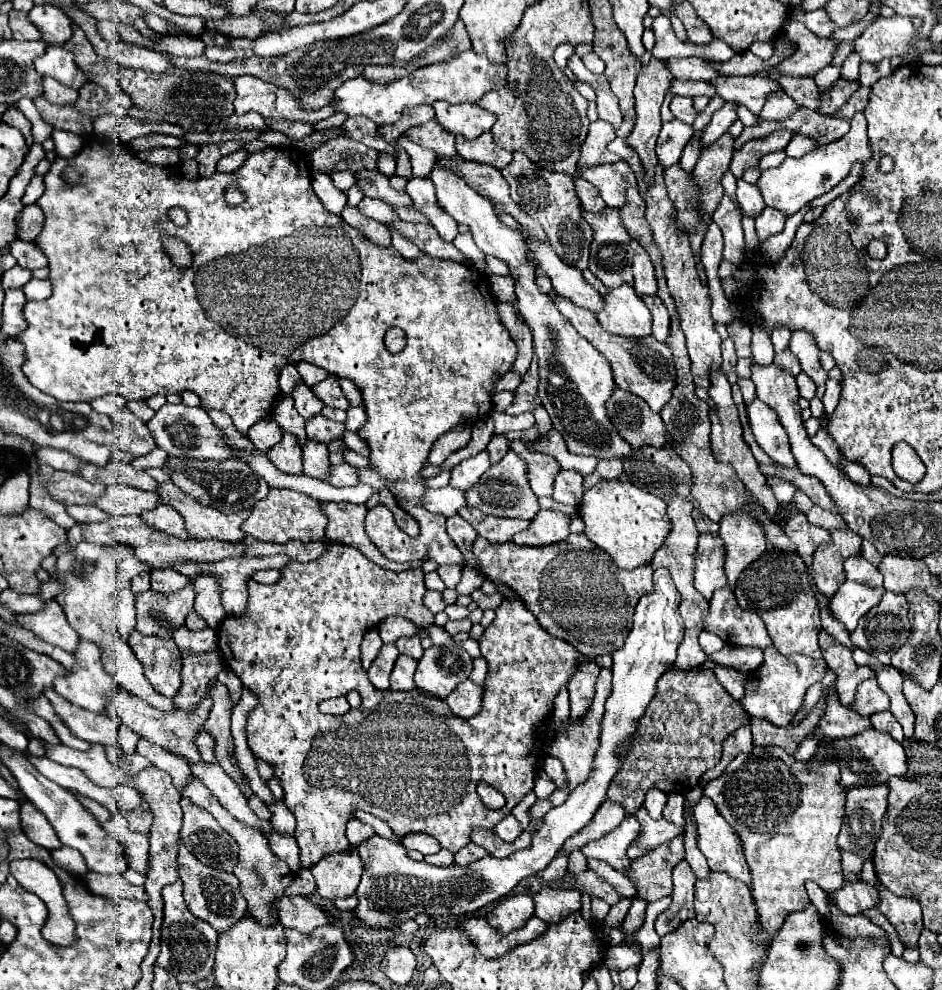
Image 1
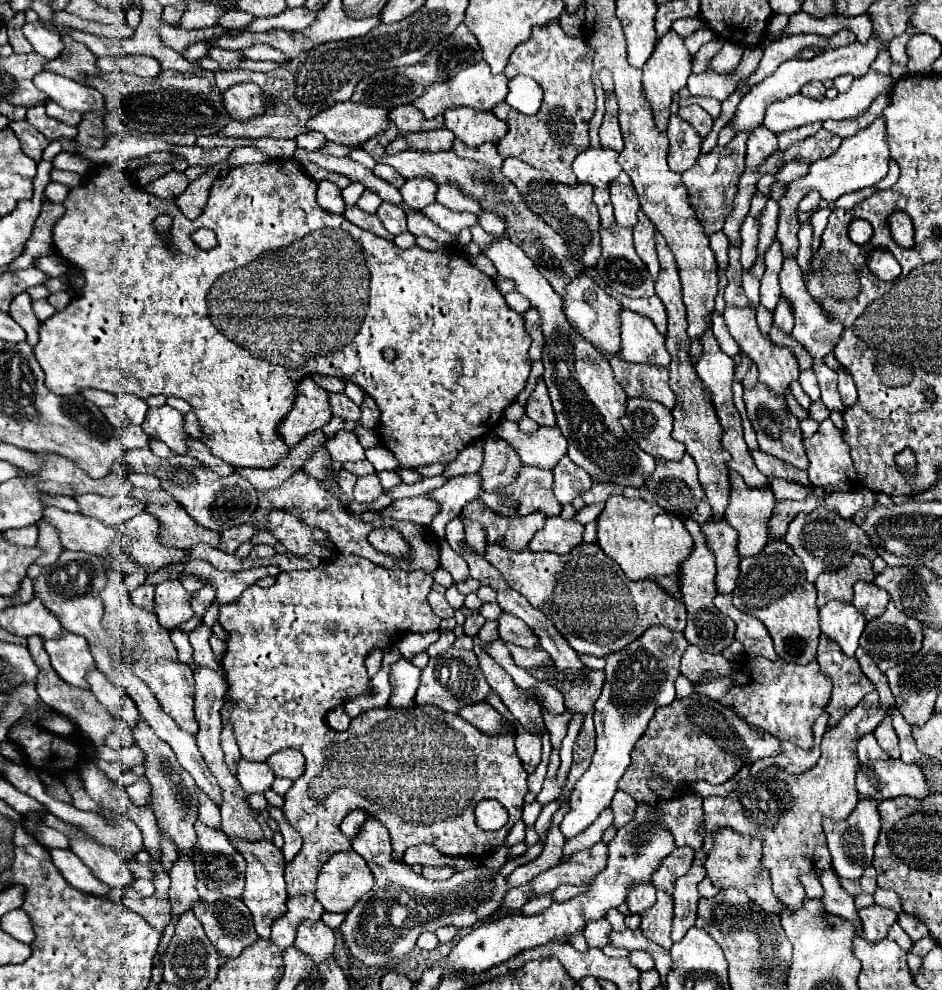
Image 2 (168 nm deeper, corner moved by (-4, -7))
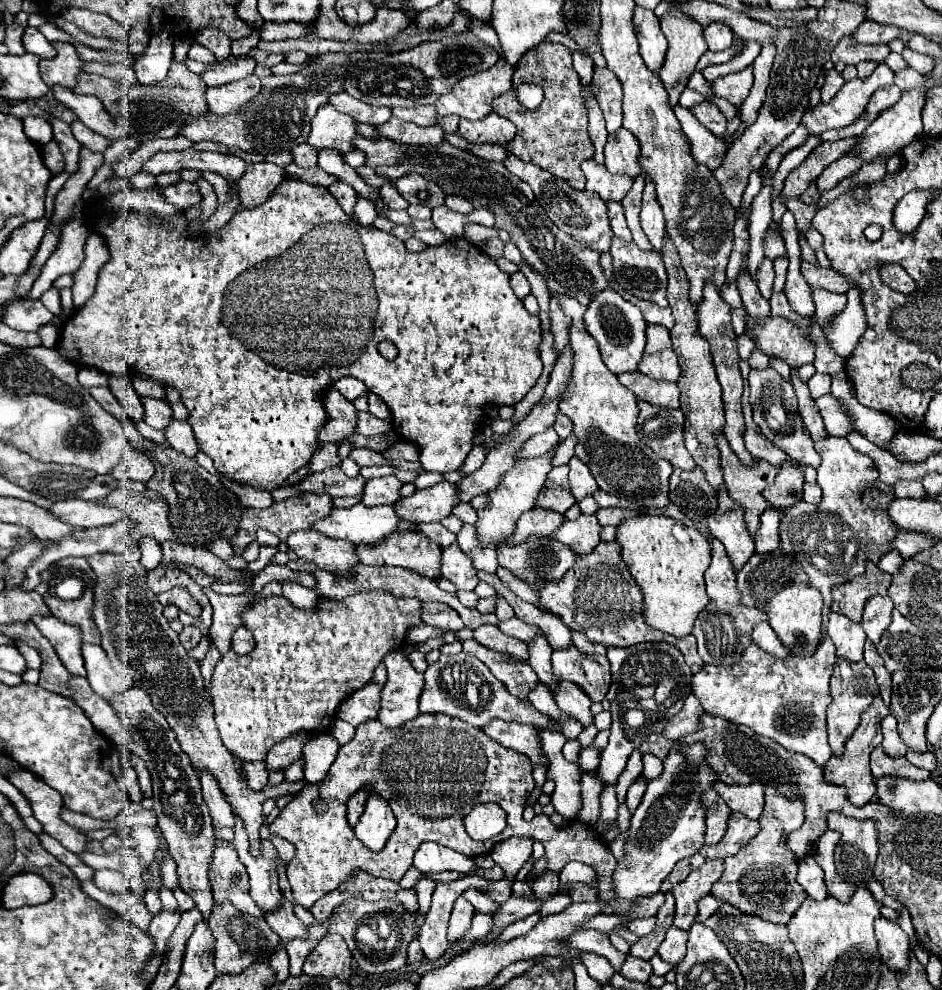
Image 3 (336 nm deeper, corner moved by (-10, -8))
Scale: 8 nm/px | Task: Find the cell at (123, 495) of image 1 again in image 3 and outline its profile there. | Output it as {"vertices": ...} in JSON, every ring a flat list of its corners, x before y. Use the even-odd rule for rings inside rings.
{"vertices":[[61,500,61,502,55,502,49,508,49,512,55,514,61,522,67,522,75,528,85,528,83,524,89,524,87,528,107,526,123,518,121,510,99,506,97,502,87,502,87,500]]}

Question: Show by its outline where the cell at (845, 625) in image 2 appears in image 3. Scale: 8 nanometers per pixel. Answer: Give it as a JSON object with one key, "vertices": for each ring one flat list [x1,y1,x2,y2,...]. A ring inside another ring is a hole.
{"vertices":[[831,612,829,624,827,624,829,638,833,640,837,648,837,656,847,662,859,662,863,660,863,644,865,644,865,632,861,624,855,624,841,614]]}

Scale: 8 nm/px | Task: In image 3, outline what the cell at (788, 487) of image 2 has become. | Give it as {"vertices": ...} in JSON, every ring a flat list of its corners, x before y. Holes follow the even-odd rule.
{"vertices":[[805,484,805,492,803,492,803,500,809,504,819,504,821,502,821,490,817,484]]}

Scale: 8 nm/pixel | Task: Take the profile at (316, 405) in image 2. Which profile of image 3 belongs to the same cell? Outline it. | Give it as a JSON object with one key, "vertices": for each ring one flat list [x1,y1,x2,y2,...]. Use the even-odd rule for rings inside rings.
{"vertices":[[331,388,325,396,325,406,329,420,319,432,319,444,335,442,339,444,349,434,355,434,355,422,357,422,357,410,353,402,349,402,337,388]]}

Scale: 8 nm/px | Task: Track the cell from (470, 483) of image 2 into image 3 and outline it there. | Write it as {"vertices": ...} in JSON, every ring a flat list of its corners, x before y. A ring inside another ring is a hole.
{"vertices":[[445,480,437,482,431,488,417,490,409,498,401,498,395,502,399,506,399,514,403,514,405,522,421,524,421,522,441,522,447,514,451,514,457,504,457,488]]}

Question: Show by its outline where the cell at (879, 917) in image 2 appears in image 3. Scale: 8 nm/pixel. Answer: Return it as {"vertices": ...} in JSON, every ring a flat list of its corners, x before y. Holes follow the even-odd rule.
{"vertices":[[887,918,875,920,875,936,879,940,879,954,889,970,905,970,909,966,911,942,897,922]]}

